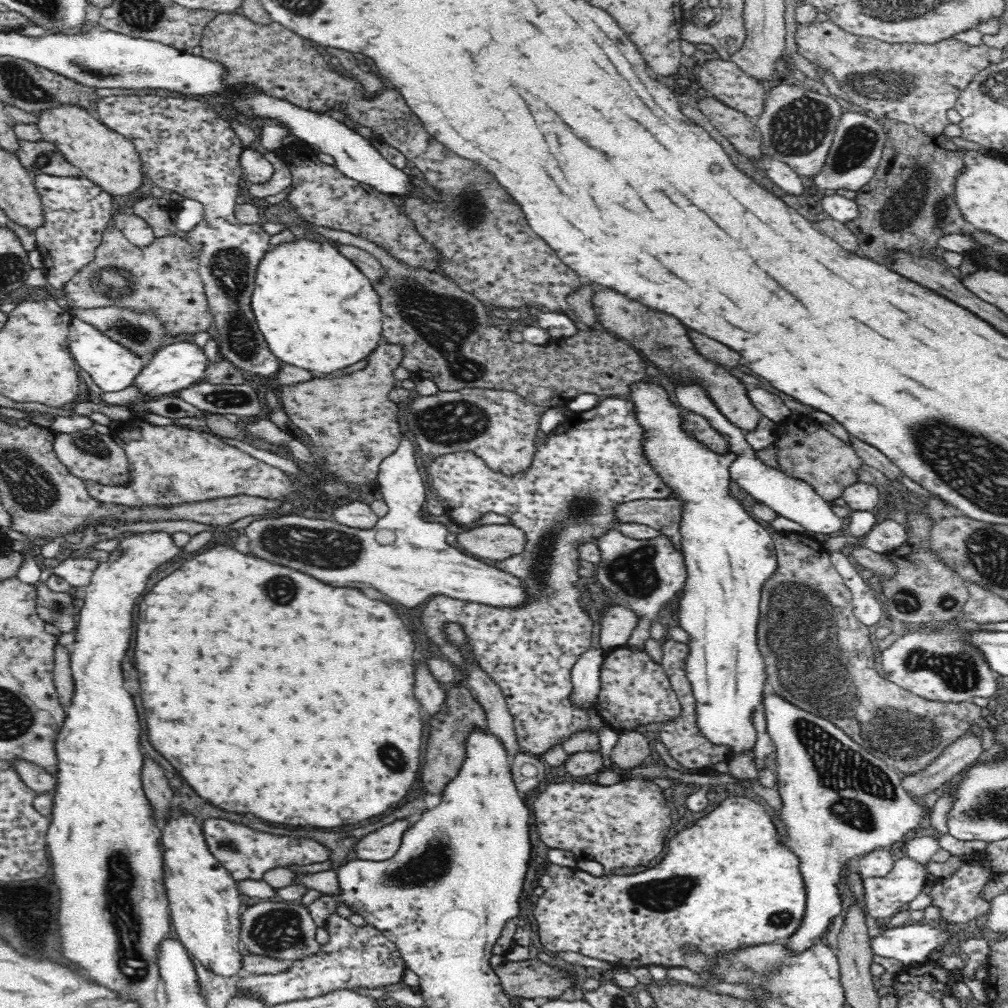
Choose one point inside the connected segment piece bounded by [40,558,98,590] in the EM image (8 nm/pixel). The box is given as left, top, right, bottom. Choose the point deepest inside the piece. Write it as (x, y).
(79, 572)

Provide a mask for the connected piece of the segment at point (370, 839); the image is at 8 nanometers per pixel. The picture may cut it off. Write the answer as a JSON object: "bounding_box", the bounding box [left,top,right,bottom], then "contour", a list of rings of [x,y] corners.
{"bounding_box":[356,820,414,862],"contour":[[[398,820],[390,826],[380,828],[378,832],[370,834],[356,846],[358,860],[372,860],[372,862],[386,862],[392,856],[398,854],[398,848],[402,848],[404,834],[414,828],[410,820]]]}

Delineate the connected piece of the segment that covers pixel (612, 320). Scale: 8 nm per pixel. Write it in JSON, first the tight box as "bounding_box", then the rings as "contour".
{"bounding_box":[592,288,762,434],"contour":[[[598,288],[598,292],[594,294],[592,302],[594,302],[596,320],[598,320],[608,332],[612,332],[616,338],[628,340],[636,350],[644,352],[644,356],[646,356],[660,372],[664,372],[666,376],[672,376],[672,380],[676,378],[674,374],[680,374],[680,376],[696,376],[696,380],[700,380],[702,386],[708,388],[708,396],[712,398],[712,402],[718,404],[718,408],[722,410],[724,416],[728,416],[730,422],[734,422],[734,424],[736,424],[738,428],[742,428],[746,434],[758,430],[762,412],[748,400],[748,396],[746,396],[746,386],[744,386],[736,376],[732,376],[732,374],[728,372],[728,368],[720,368],[720,366],[716,366],[716,364],[712,364],[712,362],[708,362],[708,360],[704,360],[700,354],[696,354],[696,348],[692,346],[692,340],[688,340],[686,330],[684,330],[684,326],[682,326],[678,320],[674,320],[672,316],[666,316],[666,314],[662,314],[662,312],[656,312],[656,310],[652,310],[652,308],[646,308],[646,306],[634,302],[634,300],[628,298],[628,296],[620,296],[618,292],[610,292],[610,290],[606,290],[606,288]]]}

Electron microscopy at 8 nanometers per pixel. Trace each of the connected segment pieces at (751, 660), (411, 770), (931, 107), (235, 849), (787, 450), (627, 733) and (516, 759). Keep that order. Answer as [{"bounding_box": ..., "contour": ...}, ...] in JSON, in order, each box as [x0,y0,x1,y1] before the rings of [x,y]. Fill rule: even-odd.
[{"bounding_box":[626,378,776,752],"contour":[[[648,378],[640,380],[640,382],[632,382],[628,386],[628,392],[626,396],[630,398],[630,414],[632,414],[632,420],[634,420],[634,426],[638,428],[640,436],[638,436],[638,442],[640,442],[640,456],[644,456],[644,460],[648,462],[648,468],[654,472],[654,476],[658,476],[658,480],[672,492],[672,498],[674,502],[678,504],[678,512],[680,512],[680,536],[682,536],[682,550],[684,550],[684,562],[688,566],[688,582],[686,582],[686,590],[682,592],[682,596],[676,600],[676,612],[680,616],[680,628],[684,628],[690,636],[692,636],[692,644],[690,648],[694,650],[694,656],[690,656],[690,680],[694,684],[694,696],[698,698],[698,720],[700,720],[700,728],[706,732],[706,736],[718,744],[732,744],[736,748],[736,752],[744,752],[746,748],[754,748],[756,746],[756,730],[752,726],[752,712],[756,710],[756,706],[760,704],[760,694],[762,694],[762,688],[766,686],[766,670],[764,670],[764,662],[762,662],[762,656],[758,652],[758,646],[756,646],[756,622],[758,622],[758,602],[760,602],[760,596],[758,596],[758,588],[762,588],[764,580],[774,572],[776,568],[776,544],[774,544],[774,538],[772,534],[764,528],[764,522],[762,520],[756,520],[746,508],[744,504],[732,496],[732,472],[730,472],[730,466],[736,458],[736,454],[716,454],[706,442],[702,442],[696,432],[692,428],[688,428],[688,418],[690,414],[682,408],[682,406],[676,406],[672,400],[670,400],[670,394],[666,388],[662,388],[658,382],[652,382]]]},{"bounding_box":[134,546,428,826],"contour":[[[216,546],[204,554],[194,556],[192,560],[184,562],[178,570],[174,570],[170,576],[162,578],[142,600],[140,608],[146,608],[146,616],[144,620],[140,620],[136,624],[136,652],[134,652],[134,662],[140,674],[140,696],[144,702],[144,710],[146,710],[146,718],[148,718],[148,736],[150,742],[170,760],[170,764],[188,780],[188,784],[192,784],[192,788],[200,794],[206,796],[206,800],[214,802],[216,806],[222,806],[224,810],[232,810],[232,812],[252,812],[254,816],[268,820],[268,822],[284,822],[284,824],[316,824],[316,826],[338,826],[338,824],[346,824],[348,822],[356,822],[356,820],[364,820],[370,816],[380,814],[382,810],[386,810],[390,804],[398,802],[400,798],[404,798],[404,794],[408,792],[412,780],[416,778],[416,770],[418,770],[418,762],[420,762],[420,746],[422,746],[422,736],[424,736],[424,724],[428,722],[426,714],[422,712],[422,704],[420,700],[416,700],[416,678],[414,678],[414,642],[410,632],[406,630],[406,626],[402,624],[402,620],[398,618],[398,614],[384,602],[378,600],[370,600],[366,598],[364,592],[360,592],[358,588],[336,588],[330,584],[324,584],[316,578],[312,578],[310,574],[304,574],[300,570],[288,568],[288,566],[280,566],[268,560],[262,560],[254,554],[242,554],[238,550],[234,550],[232,546]]]},{"bounding_box":[796,20,1004,136],"contour":[[[834,20],[798,22],[796,44],[806,60],[832,72],[852,102],[872,112],[874,118],[898,120],[930,136],[940,136],[946,126],[952,124],[948,120],[948,110],[956,106],[958,98],[970,88],[976,76],[1004,62],[1004,48],[990,48],[984,42],[968,46],[952,38],[940,44],[888,44],[880,38],[850,34]]]},{"bounding_box":[202,818,334,882],"contour":[[[208,818],[202,826],[206,834],[206,842],[210,846],[210,852],[222,862],[226,870],[234,876],[236,882],[264,882],[264,874],[274,868],[288,868],[290,866],[312,866],[332,860],[334,848],[330,850],[328,844],[308,838],[308,836],[290,836],[290,834],[266,834],[260,830],[254,830],[246,824],[232,822],[226,818]]]},{"bounding_box":[772,414,864,504],"contour":[[[790,414],[782,422],[776,422],[776,426],[774,426],[776,436],[774,436],[772,448],[776,450],[778,468],[786,476],[806,482],[822,500],[832,504],[834,500],[844,498],[844,488],[858,480],[858,476],[864,468],[864,462],[856,456],[852,446],[848,446],[840,438],[832,436],[822,426],[812,424],[812,422],[808,424],[804,420],[808,420],[808,418]],[[850,466],[852,466],[852,470],[850,470]]]},{"bounding_box":[612,728,650,770],"contour":[[[636,728],[618,732],[618,744],[612,750],[612,762],[622,770],[634,770],[650,756],[650,742]]]},{"bounding_box":[512,752,546,794],"contour":[[[518,752],[512,756],[512,772],[520,794],[534,794],[546,776],[544,764],[528,752]]]}]

